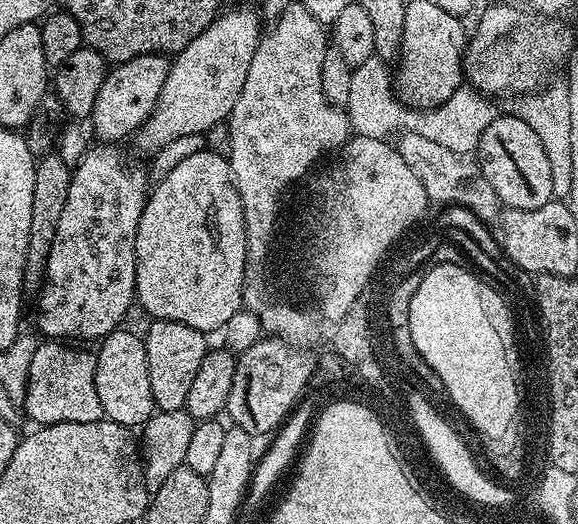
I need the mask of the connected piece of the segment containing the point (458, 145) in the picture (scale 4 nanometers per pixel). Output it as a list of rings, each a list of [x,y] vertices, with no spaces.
[[[372,54],[353,66],[348,103],[344,107],[351,130],[359,137],[382,140],[402,132],[420,134],[453,153],[470,155],[477,150],[484,131],[500,115],[500,109],[491,98],[482,96],[468,85],[458,88],[444,103],[430,110],[411,109],[403,105],[395,93],[391,66],[379,55]]]

